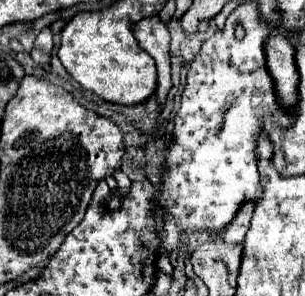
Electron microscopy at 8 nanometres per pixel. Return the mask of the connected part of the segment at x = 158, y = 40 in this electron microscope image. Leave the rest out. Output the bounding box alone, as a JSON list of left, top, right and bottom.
[134,16,170,108]

